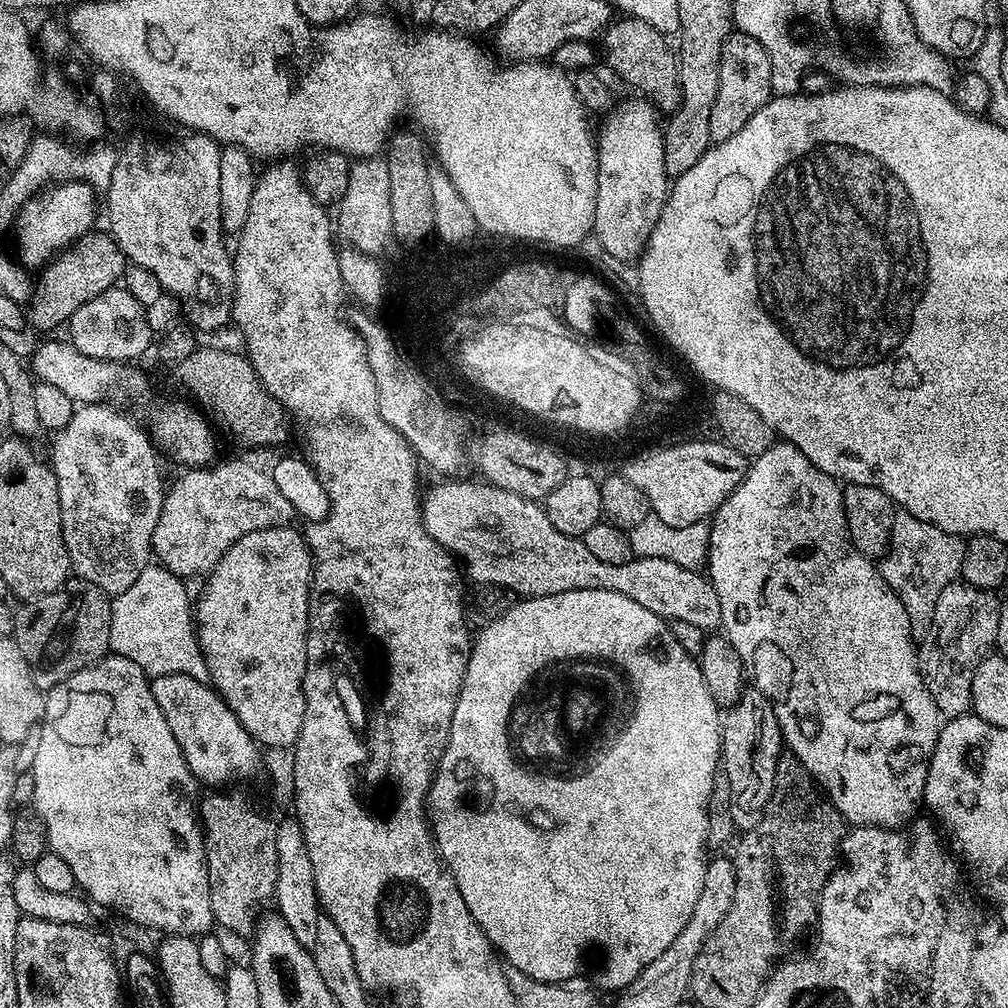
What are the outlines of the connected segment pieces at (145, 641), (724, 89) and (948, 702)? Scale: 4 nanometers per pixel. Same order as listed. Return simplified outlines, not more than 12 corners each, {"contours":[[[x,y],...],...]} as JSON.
{"contours":[[[146,566],[108,613],[111,651],[145,676],[208,667],[185,581]],[[733,31],[710,140],[738,134],[773,96],[770,54]],[[946,586],[918,644],[941,717],[969,715],[997,593]]]}

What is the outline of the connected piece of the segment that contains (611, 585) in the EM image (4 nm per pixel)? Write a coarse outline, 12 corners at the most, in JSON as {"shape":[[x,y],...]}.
{"shape":[[449,479],[424,528],[469,581],[520,598],[614,590],[721,627],[707,575],[601,562],[535,500]]}

